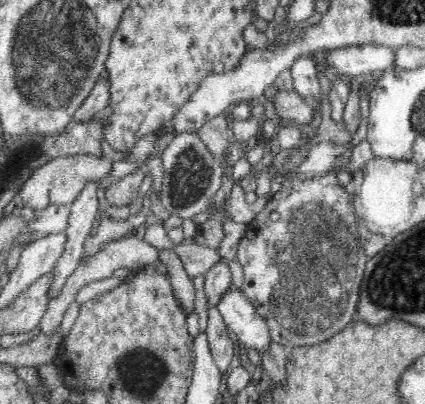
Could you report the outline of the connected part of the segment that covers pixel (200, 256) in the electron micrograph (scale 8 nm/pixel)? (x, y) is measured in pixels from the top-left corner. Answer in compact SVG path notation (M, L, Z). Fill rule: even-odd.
M193 237L182 240L180 244L174 246L173 251L183 262L186 272L191 279L198 275L204 275L221 259L217 249L206 246L197 246Z

